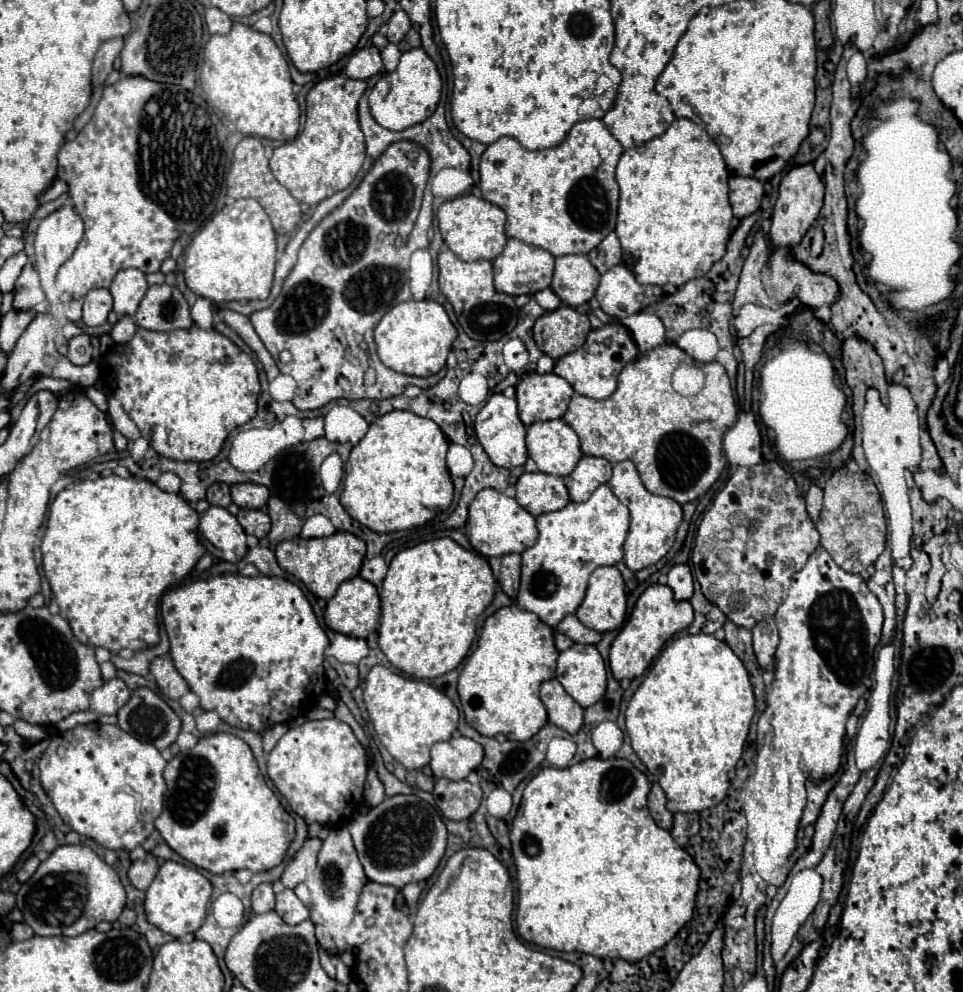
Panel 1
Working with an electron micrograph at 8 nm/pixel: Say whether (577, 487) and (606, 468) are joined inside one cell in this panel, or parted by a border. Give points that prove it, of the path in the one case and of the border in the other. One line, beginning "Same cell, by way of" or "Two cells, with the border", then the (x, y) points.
Same cell, by way of (580, 489), (586, 480)

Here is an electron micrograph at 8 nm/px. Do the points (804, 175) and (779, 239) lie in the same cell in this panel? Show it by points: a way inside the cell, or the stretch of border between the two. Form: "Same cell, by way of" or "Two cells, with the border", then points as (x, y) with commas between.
Same cell, by way of (796, 210), (777, 231)

